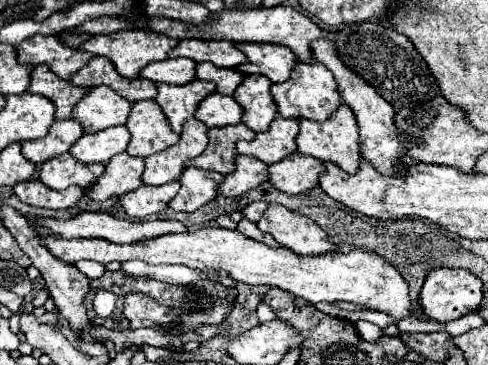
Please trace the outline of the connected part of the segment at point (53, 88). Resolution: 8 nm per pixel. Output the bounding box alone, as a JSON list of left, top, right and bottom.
[29,64,89,120]

